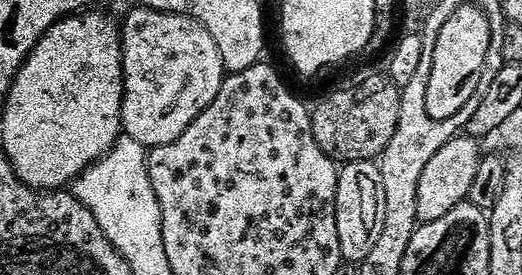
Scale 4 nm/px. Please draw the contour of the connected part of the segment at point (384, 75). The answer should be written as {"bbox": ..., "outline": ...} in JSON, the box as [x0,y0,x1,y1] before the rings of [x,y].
{"bbox":[312,64,401,163],"outline":[[[383,64],[368,65],[354,72],[350,77],[340,81],[336,89],[322,96],[312,107],[313,137],[329,158],[338,163],[368,163],[377,160],[392,141],[399,125],[401,107],[401,88],[393,82],[390,70]]]}

